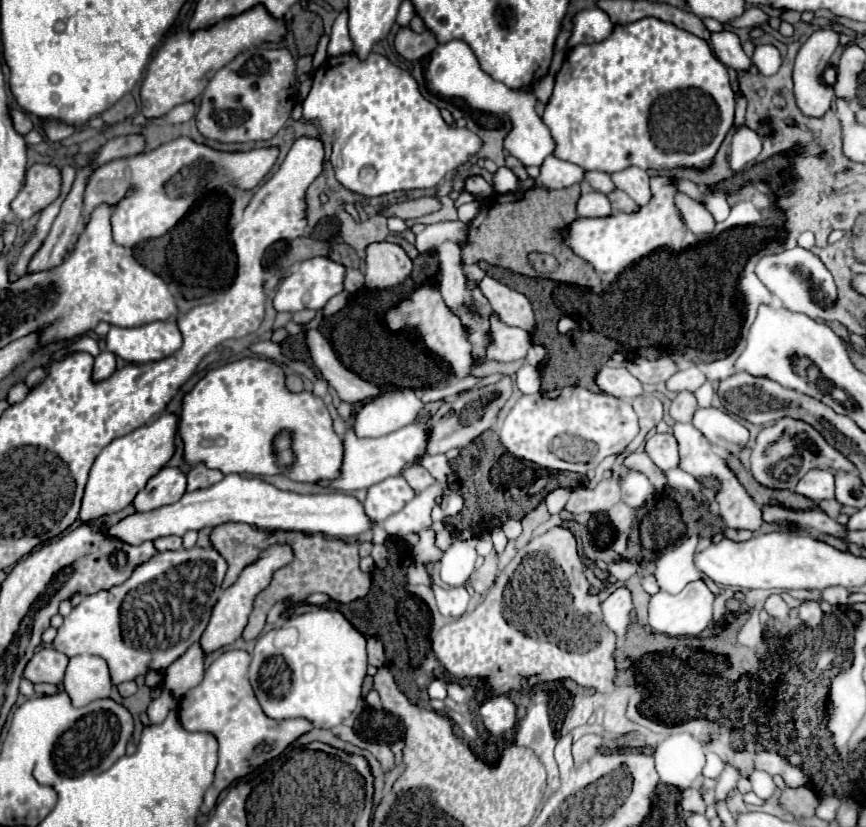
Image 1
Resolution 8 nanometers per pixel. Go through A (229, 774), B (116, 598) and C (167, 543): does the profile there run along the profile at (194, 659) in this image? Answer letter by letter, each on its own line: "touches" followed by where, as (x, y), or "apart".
A: touches (197, 685)
B: touches (180, 656)
C: apart

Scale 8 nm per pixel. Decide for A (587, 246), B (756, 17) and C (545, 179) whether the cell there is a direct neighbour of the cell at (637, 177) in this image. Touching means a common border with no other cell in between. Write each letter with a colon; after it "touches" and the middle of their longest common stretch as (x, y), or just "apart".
A: touches (649, 191)
B: apart
C: apart

